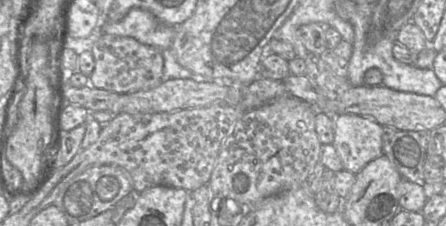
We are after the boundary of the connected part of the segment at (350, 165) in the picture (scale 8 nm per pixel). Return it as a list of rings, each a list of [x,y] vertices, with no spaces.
[[[356,114],[334,117],[334,146],[343,170],[358,173],[369,162],[383,155],[383,126]]]

